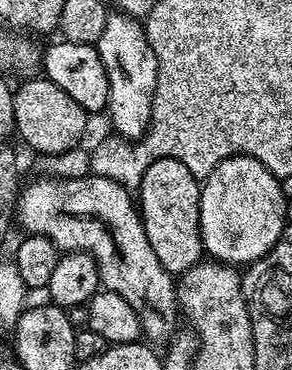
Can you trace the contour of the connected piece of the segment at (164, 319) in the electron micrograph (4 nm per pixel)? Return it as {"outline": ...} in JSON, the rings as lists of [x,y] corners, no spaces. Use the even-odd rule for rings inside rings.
{"outline":[[[96,174],[82,176],[79,179],[63,177],[45,177],[21,188],[16,208],[16,219],[22,222],[23,232],[31,235],[43,235],[57,245],[62,253],[81,253],[90,255],[98,267],[98,278],[101,286],[107,291],[116,293],[136,309],[142,318],[142,330],[151,344],[158,345],[169,340],[180,321],[178,289],[175,276],[166,272],[152,246],[145,236],[142,216],[135,200],[130,200],[131,192],[123,187],[117,179],[105,179]]]}

